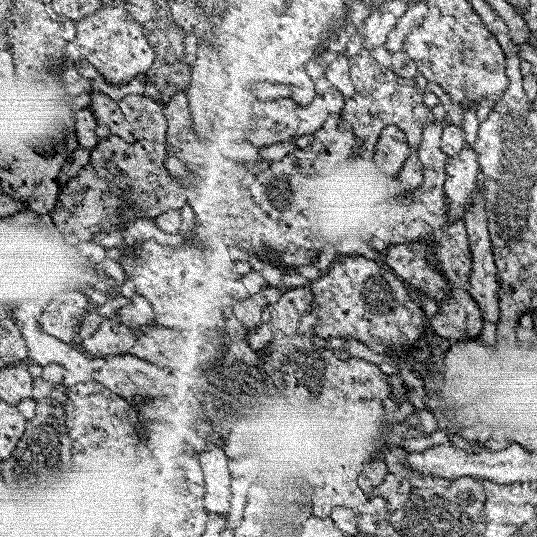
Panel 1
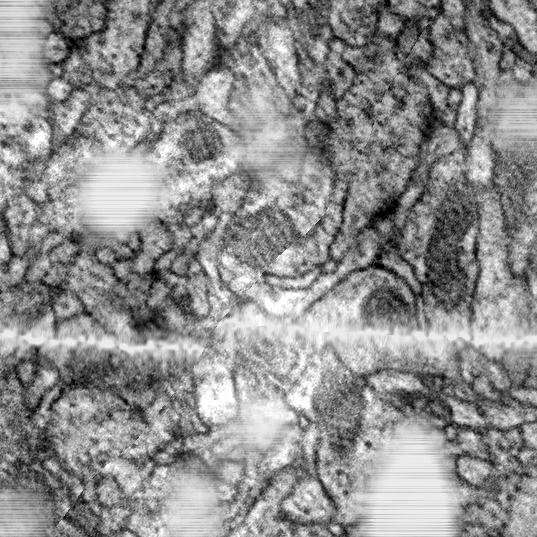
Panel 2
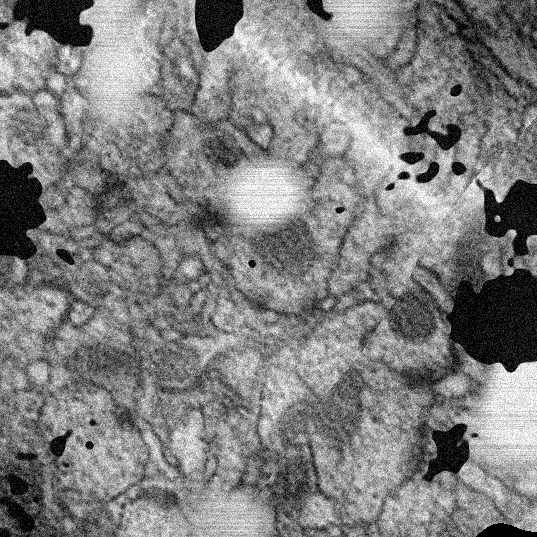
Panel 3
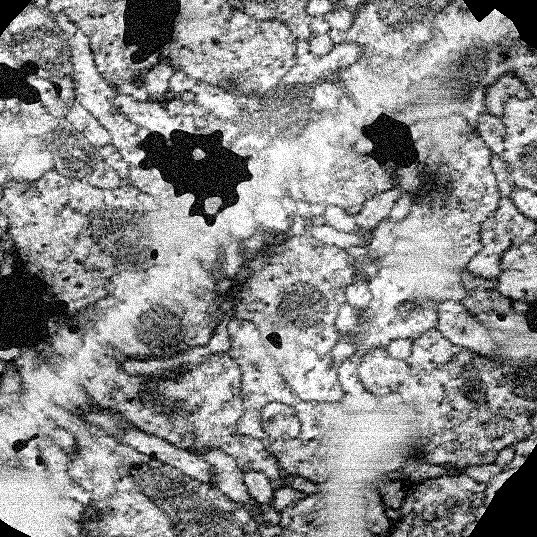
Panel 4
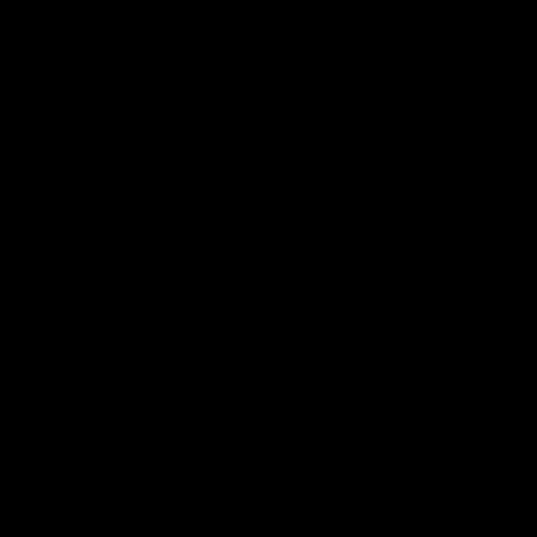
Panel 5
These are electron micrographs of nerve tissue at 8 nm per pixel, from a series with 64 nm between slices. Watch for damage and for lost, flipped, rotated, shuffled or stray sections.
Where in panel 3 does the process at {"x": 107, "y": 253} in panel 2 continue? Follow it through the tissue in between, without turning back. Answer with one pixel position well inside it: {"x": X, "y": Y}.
{"x": 124, "y": 275}

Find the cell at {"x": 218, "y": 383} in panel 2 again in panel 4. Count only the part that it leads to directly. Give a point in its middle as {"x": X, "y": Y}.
{"x": 151, "y": 116}

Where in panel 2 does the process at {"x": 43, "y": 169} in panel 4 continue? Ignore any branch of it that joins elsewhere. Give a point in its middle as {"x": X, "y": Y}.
{"x": 307, "y": 502}

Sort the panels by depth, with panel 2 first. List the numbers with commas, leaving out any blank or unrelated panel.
2, 3, 4, 1

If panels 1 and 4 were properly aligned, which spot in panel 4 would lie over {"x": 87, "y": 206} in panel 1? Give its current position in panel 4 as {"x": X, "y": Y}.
{"x": 457, "y": 154}

